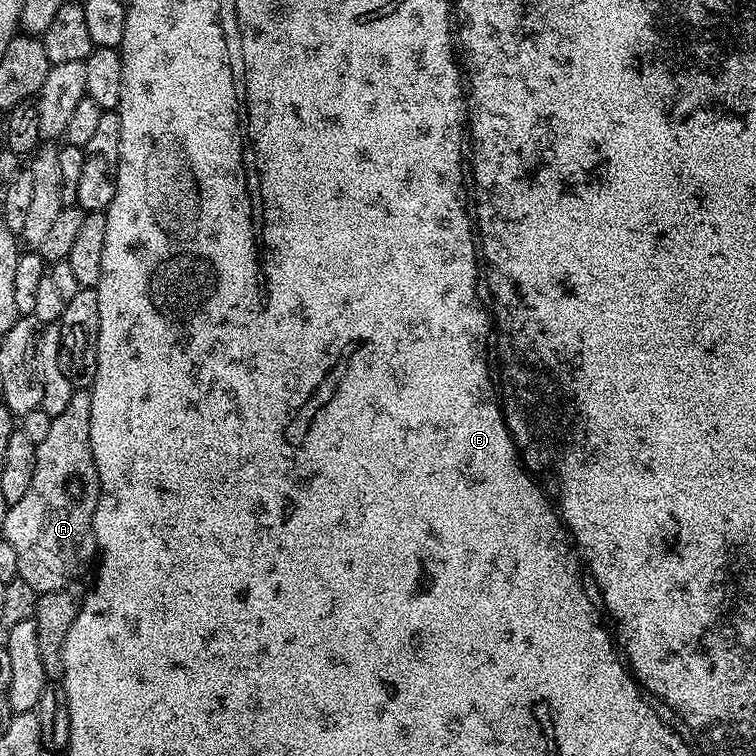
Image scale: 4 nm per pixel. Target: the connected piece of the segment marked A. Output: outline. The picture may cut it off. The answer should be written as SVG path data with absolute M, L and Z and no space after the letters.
M73 391L66 410L52 418L46 439L36 446L34 478L30 478L30 486L18 502L8 506L6 526L2 530L3 539L8 540L10 546L14 546L14 554L18 554L19 579L30 582L30 586L38 594L53 592L73 583L79 577L76 575L91 560L93 563L98 552L92 523L100 497L100 483L94 466L94 454L90 450L91 397L91 391Z

